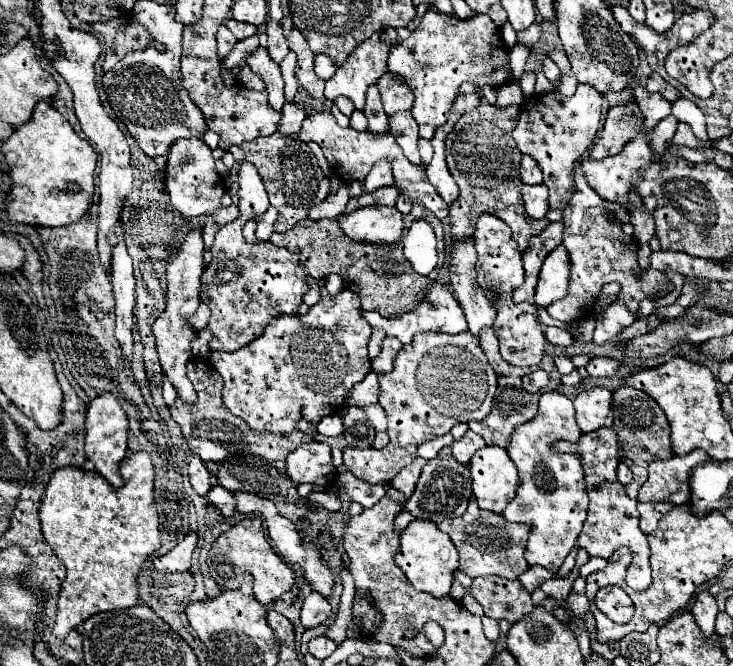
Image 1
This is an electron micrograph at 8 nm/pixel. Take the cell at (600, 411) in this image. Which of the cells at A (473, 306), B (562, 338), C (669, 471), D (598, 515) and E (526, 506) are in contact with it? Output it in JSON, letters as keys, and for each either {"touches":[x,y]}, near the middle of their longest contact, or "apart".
{"A":"apart","B":"apart","C":"apart","D":{"touches":[597,428]},"E":{"touches":[575,417]}}

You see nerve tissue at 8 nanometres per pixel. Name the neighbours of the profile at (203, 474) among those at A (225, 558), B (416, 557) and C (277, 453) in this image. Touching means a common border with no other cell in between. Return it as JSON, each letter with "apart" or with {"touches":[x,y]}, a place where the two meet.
{"A":"apart","B":"apart","C":{"touches":[199,457]}}

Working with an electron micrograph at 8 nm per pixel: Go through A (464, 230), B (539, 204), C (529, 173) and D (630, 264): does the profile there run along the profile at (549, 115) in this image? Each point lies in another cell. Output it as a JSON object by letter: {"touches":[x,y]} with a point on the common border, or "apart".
{"A":{"touches":[513,131]},"B":{"touches":[548,194]},"C":{"touches":[537,164]},"D":{"touches":[573,184]}}

